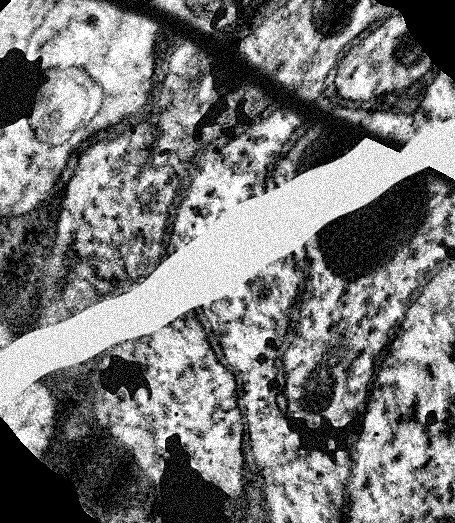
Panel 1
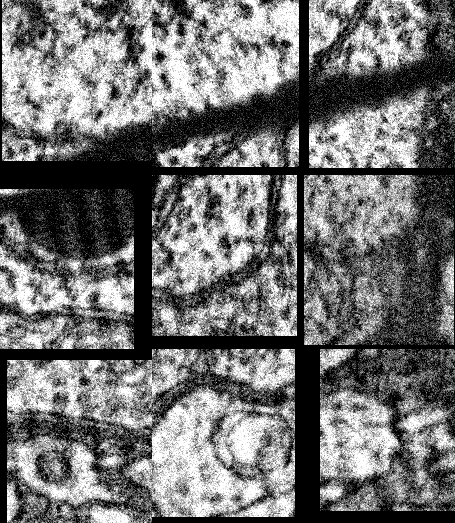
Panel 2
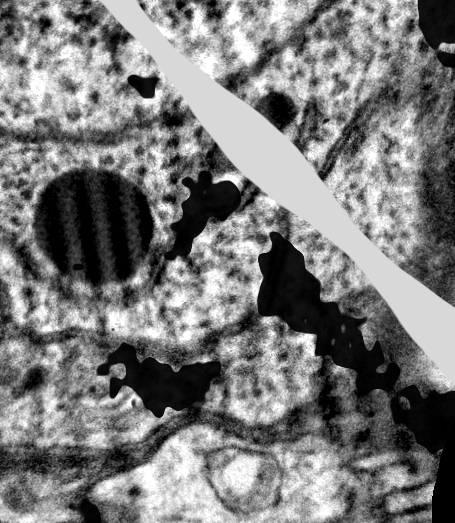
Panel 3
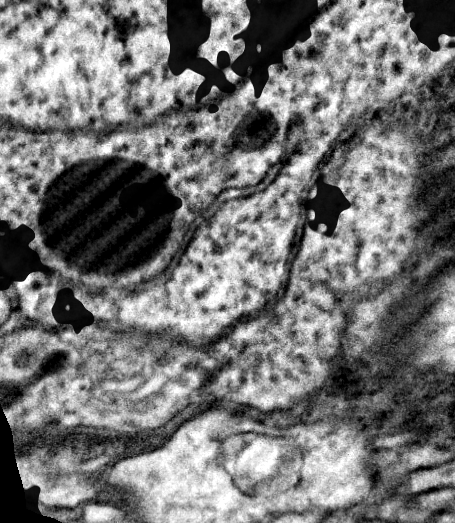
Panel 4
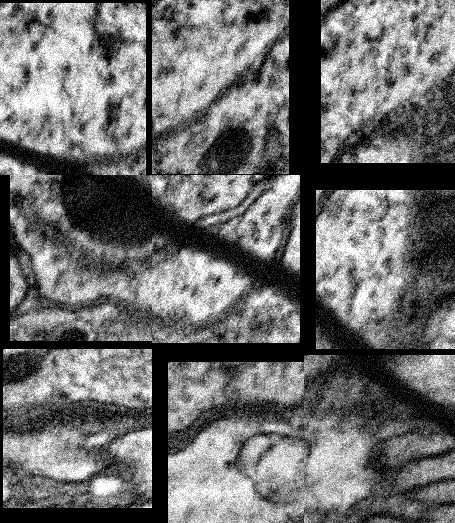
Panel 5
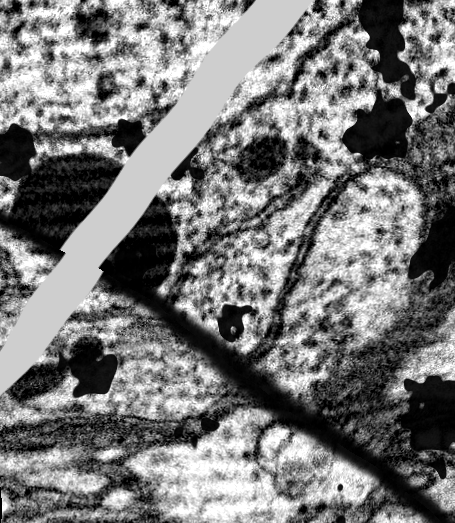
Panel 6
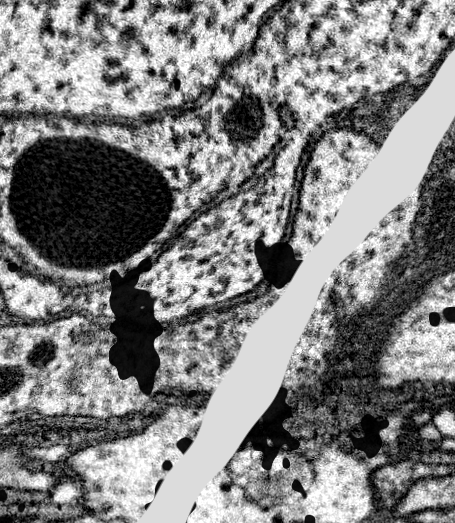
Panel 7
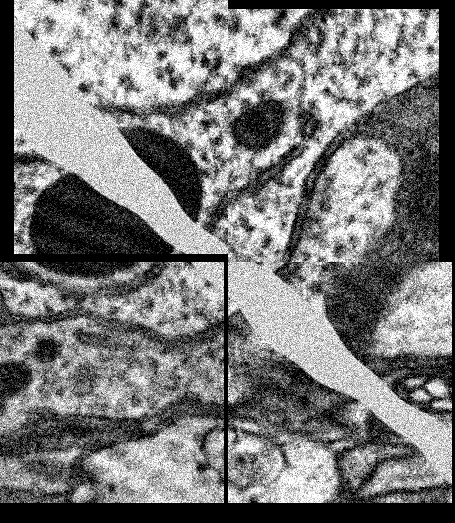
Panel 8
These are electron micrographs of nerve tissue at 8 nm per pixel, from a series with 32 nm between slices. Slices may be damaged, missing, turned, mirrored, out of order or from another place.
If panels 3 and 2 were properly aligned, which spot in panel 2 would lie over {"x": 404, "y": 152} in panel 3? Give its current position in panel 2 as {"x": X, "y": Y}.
{"x": 390, "y": 109}

